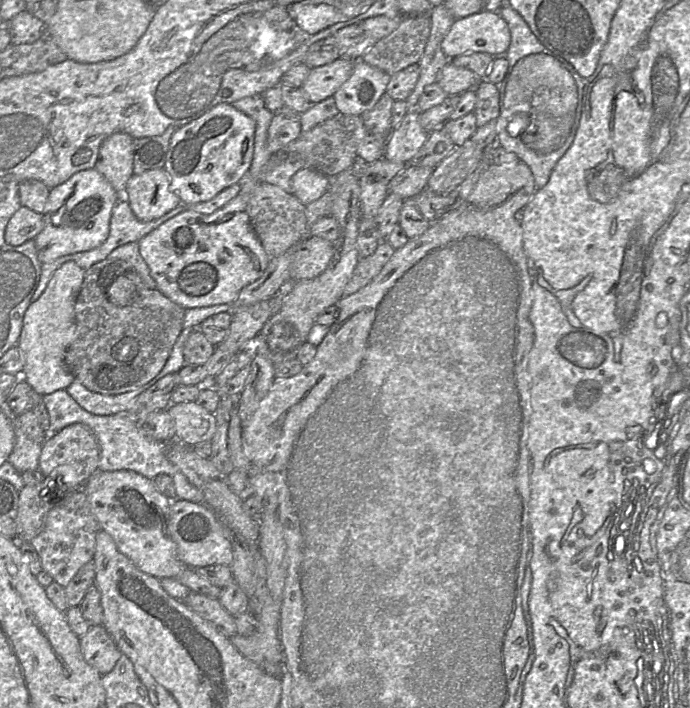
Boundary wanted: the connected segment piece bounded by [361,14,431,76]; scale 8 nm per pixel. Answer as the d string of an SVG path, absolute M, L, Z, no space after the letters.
M429 15L403 16L399 26L372 45L361 60L392 76L412 64L419 63L430 30Z

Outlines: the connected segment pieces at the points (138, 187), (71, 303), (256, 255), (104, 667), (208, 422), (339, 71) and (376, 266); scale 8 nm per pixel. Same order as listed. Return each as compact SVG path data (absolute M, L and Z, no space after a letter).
M164 168L132 175L124 189L124 198L141 221L155 220L181 204Z
M72 261L61 265L54 271L41 296L25 311L17 343L24 357L20 379L24 379L41 396L65 390L75 380L65 362L65 356L68 347L77 337L75 299L83 282L84 271Z
M248 170L238 183L238 195L221 208L203 214L186 207L138 241L140 254L150 269L157 289L184 309L232 305L240 291L261 276L271 257L263 248L247 213L248 201L260 183Z
M103 625L91 626L87 633L80 637L80 647L85 661L97 669L101 675L109 673L122 655Z
M196 401L172 403L166 409L175 423L176 439L190 447L211 441L216 433L216 419Z
M342 57L329 64L311 68L301 89L309 103L319 103L334 96L349 79L353 69L354 61Z
M382 240L372 255L360 258L351 279L344 288L343 296L351 295L366 286L380 273L394 251L395 249L386 240Z

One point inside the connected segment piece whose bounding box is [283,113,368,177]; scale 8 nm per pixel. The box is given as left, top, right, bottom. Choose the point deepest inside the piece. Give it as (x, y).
(331, 147)

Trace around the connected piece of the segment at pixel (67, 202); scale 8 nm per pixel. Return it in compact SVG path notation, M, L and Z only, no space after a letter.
M94 168L77 172L51 188L43 213L44 227L34 238L40 262L48 263L102 244L109 233L112 209L119 199L111 184Z

